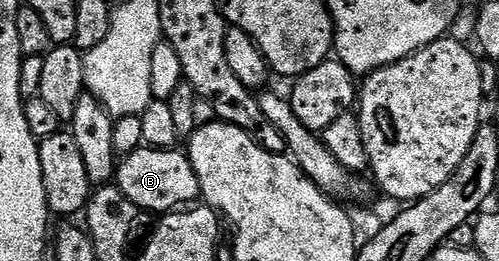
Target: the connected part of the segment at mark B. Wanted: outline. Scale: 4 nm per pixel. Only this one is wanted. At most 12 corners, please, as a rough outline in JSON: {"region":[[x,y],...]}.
{"region":[[141,149],[115,185],[138,211],[164,216],[201,198],[189,155]]}

